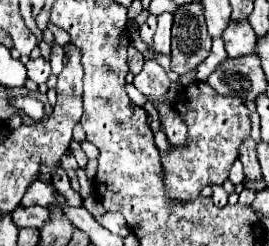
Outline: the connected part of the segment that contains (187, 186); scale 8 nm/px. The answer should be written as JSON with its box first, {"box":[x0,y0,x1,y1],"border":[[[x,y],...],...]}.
{"box":[160,82,250,202],"border":[[[206,82],[186,86],[174,102],[174,110],[188,126],[188,138],[182,146],[170,146],[168,152],[160,152],[164,190],[170,202],[192,202],[200,196],[200,186],[228,180],[228,170],[238,158],[238,144],[250,136],[250,118],[248,108],[238,96],[222,96]]]}

